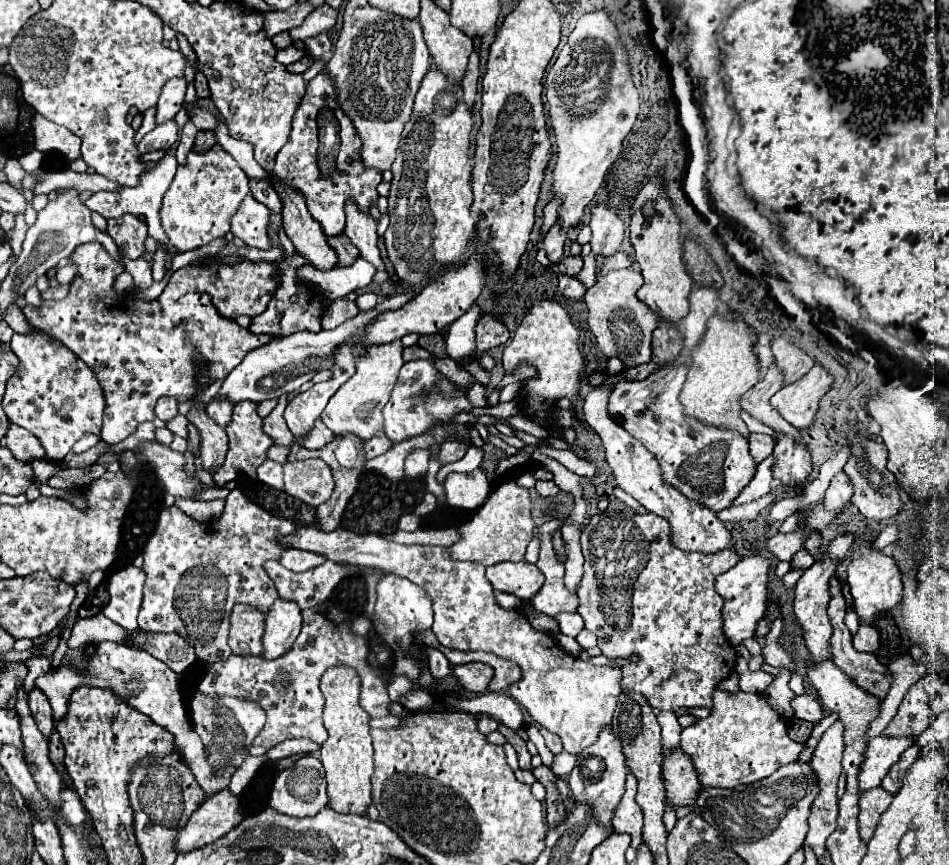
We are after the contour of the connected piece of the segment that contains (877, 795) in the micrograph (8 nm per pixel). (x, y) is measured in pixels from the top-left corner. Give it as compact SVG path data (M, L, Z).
M882 787L878 789L870 789L870 793L862 793L860 797L860 815L858 815L858 827L860 827L860 839L864 843L868 843L874 835L876 823L880 819L880 815L888 809L890 801L894 799L894 795L886 793Z

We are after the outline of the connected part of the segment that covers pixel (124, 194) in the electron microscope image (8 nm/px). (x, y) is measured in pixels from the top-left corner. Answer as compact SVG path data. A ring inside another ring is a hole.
M166 153L156 165L152 165L150 169L146 169L140 179L138 179L138 185L136 187L122 187L118 191L98 191L98 193L92 193L92 197L86 201L86 207L90 211L96 211L100 213L102 217L110 219L110 217L122 217L124 213L132 213L132 215L142 215L146 221L148 221L148 231L150 231L150 237L156 237L156 241L164 241L168 245L168 237L158 221L158 209L162 205L162 199L164 199L164 193L170 189L172 185L172 179L176 175L176 169L178 169L178 163L176 163L176 157L174 153Z

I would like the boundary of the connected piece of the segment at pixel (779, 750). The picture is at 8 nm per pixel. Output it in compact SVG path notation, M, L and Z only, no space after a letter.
M716 687L712 703L714 705L706 719L698 719L682 729L678 745L678 749L690 755L702 785L736 787L754 783L770 777L778 767L796 761L804 749L788 737L786 721L770 707L764 695L744 691L728 693L722 687Z

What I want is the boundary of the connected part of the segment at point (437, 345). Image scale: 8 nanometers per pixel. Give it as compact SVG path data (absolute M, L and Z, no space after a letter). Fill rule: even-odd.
M435 333L433 335L421 335L417 344L425 348L437 358L448 358L445 349L445 337L441 333Z

